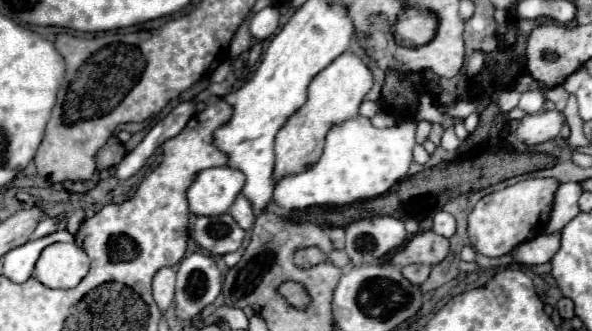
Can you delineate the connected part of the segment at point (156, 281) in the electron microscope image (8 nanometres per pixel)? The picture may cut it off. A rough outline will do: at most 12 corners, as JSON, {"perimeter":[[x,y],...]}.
{"perimeter":[[159,269],[153,297],[163,313],[173,303],[175,271]]}

